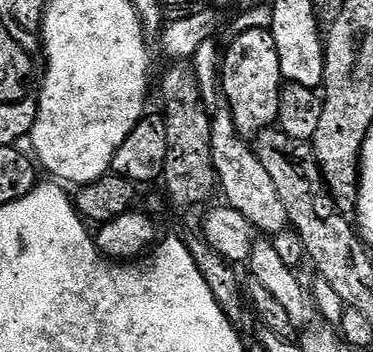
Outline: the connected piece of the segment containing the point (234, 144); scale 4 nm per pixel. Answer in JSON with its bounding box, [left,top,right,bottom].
[211,107,290,233]

